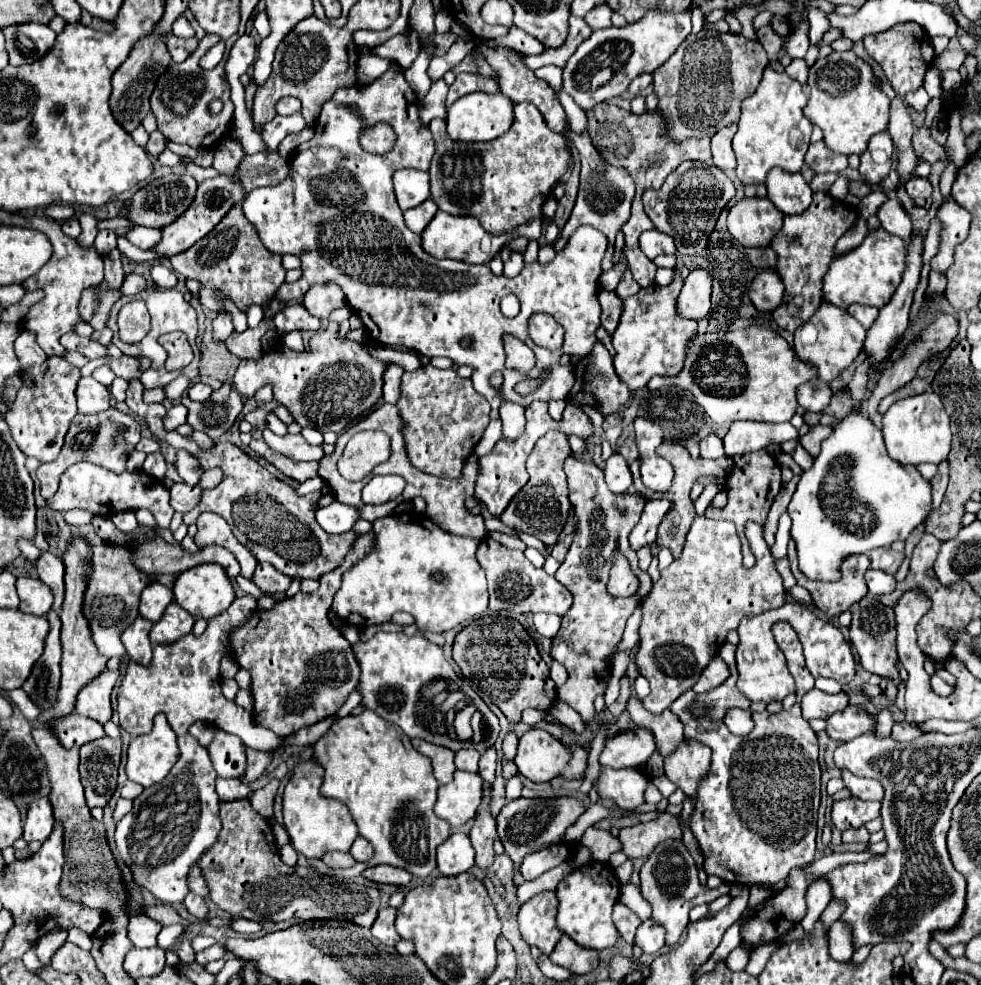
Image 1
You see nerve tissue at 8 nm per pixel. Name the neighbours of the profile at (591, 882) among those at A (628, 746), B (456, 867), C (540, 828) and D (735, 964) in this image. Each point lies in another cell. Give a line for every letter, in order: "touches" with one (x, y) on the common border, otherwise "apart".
A: apart
B: apart
C: apart
D: apart

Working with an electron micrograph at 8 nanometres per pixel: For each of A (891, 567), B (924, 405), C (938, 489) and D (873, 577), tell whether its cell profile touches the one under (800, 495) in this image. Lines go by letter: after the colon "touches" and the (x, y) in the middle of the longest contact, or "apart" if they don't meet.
A: touches (878, 547)
B: touches (890, 455)
C: touches (931, 494)
D: apart

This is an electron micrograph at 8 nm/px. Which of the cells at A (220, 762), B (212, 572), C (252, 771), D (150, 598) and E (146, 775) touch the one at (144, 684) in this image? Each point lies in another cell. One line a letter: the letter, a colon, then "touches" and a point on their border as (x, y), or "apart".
A: touches (231, 733)
B: touches (223, 610)
C: touches (257, 749)
D: apart
E: touches (153, 724)

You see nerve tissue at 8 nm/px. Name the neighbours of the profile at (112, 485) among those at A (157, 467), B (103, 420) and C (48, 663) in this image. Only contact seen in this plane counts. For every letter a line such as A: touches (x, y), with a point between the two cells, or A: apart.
A: touches (152, 476)
B: touches (87, 461)
C: apart

